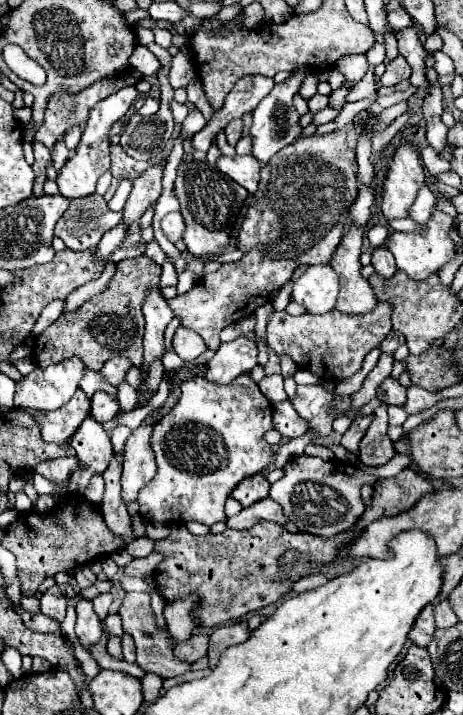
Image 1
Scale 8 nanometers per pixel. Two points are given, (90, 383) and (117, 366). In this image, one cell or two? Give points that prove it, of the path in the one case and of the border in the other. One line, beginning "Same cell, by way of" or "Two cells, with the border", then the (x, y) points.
Two cells, with the border (99, 370), (99, 372), (101, 373), (101, 378), (104, 378), (105, 384), (112, 386), (114, 389), (116, 389)

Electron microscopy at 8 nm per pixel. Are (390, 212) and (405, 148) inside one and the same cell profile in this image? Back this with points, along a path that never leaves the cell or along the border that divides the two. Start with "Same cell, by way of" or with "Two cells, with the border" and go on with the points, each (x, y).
Same cell, by way of (391, 212), (399, 163)

